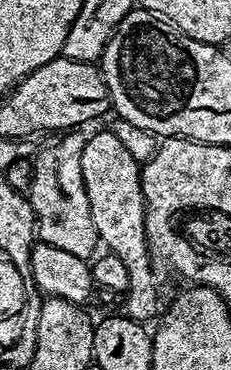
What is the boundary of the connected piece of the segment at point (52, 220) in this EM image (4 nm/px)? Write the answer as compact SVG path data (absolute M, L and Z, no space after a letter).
M75 130L64 133L57 142L38 149L31 164L33 175L27 197L34 210L35 228L40 241L87 260L97 249L99 239L83 184L82 154L86 137L79 134Z

